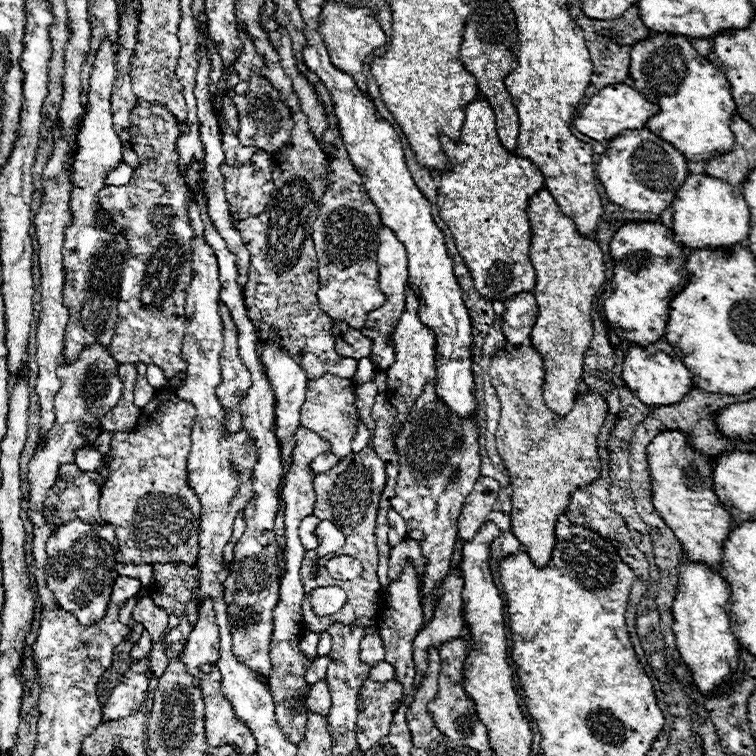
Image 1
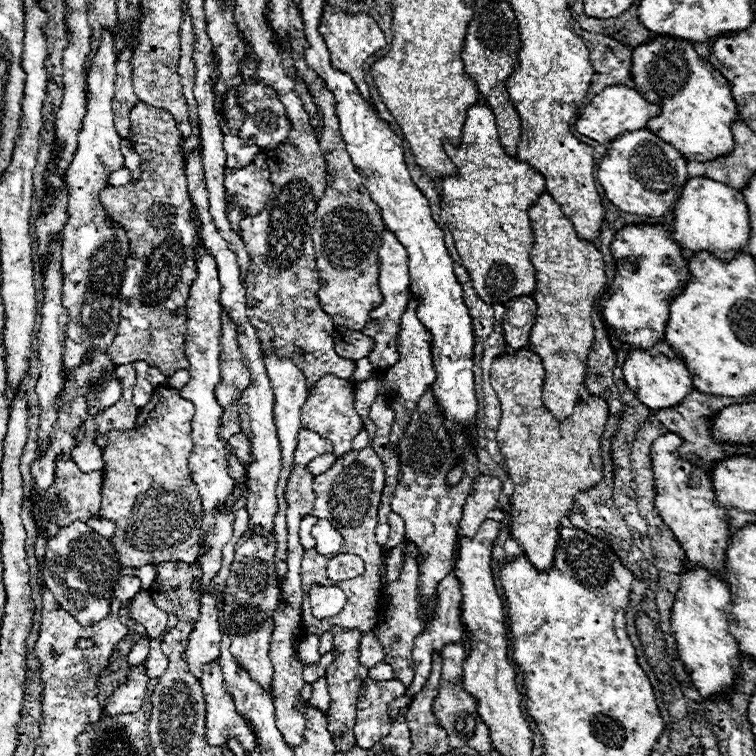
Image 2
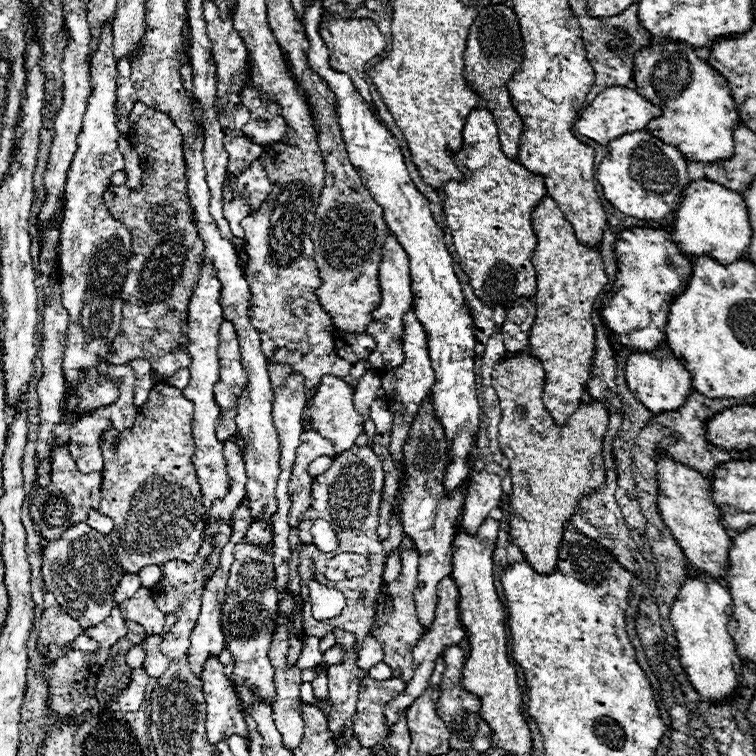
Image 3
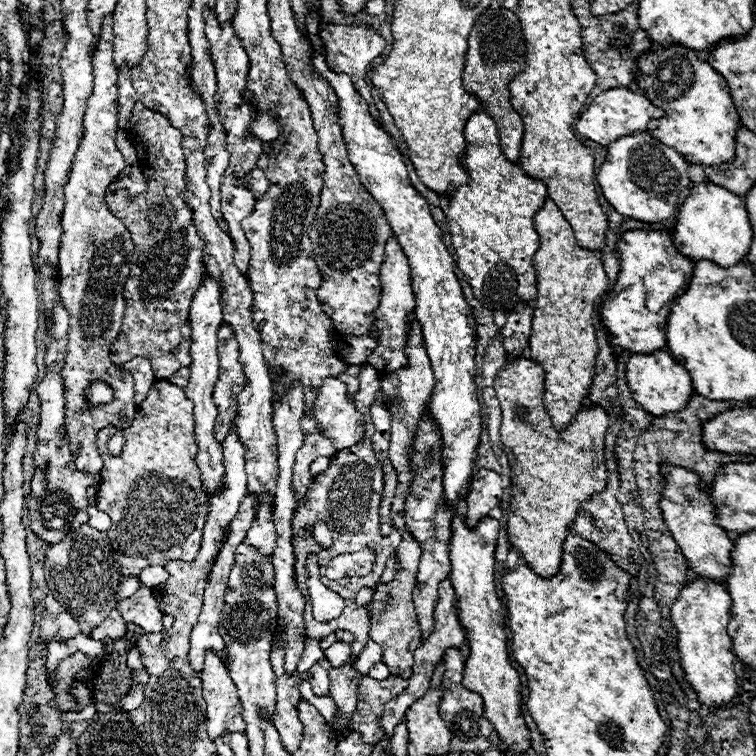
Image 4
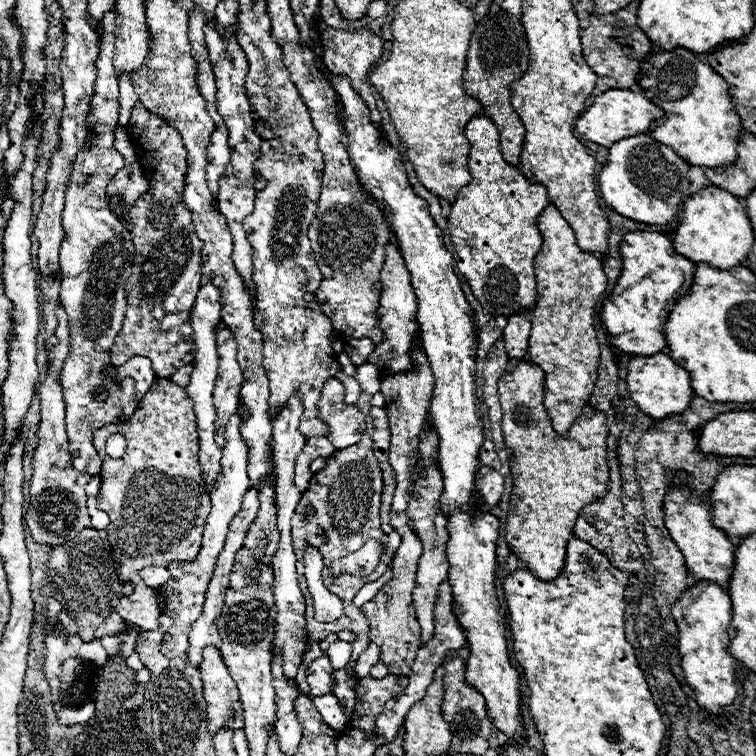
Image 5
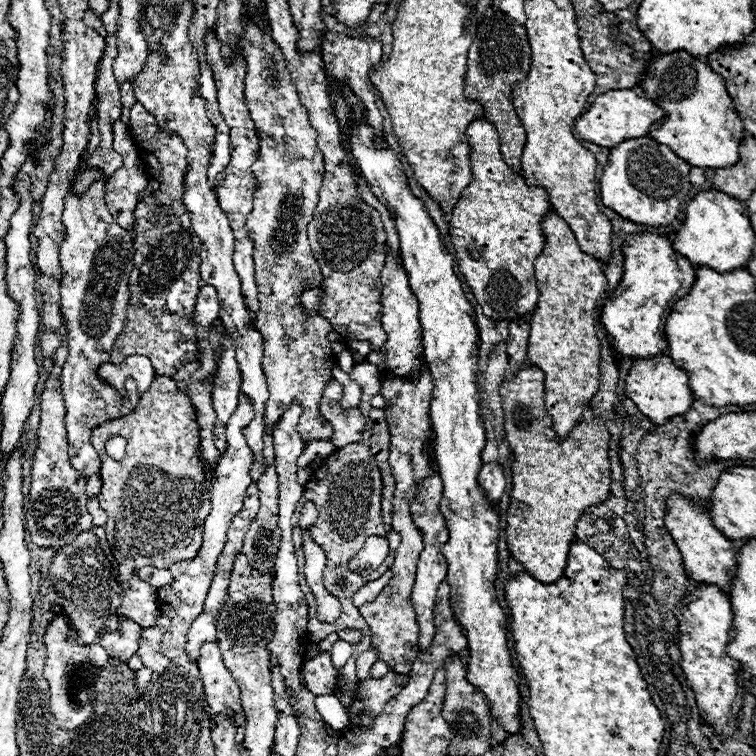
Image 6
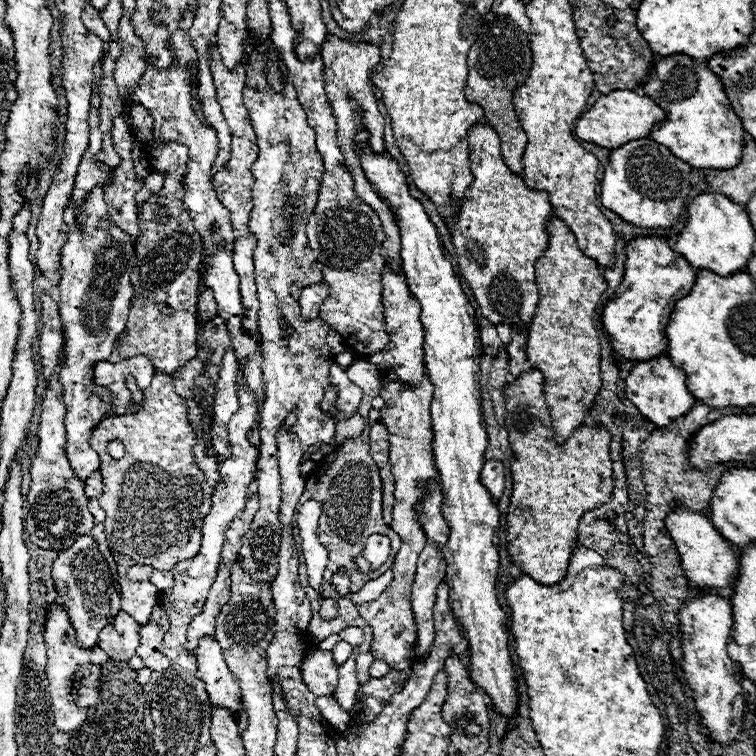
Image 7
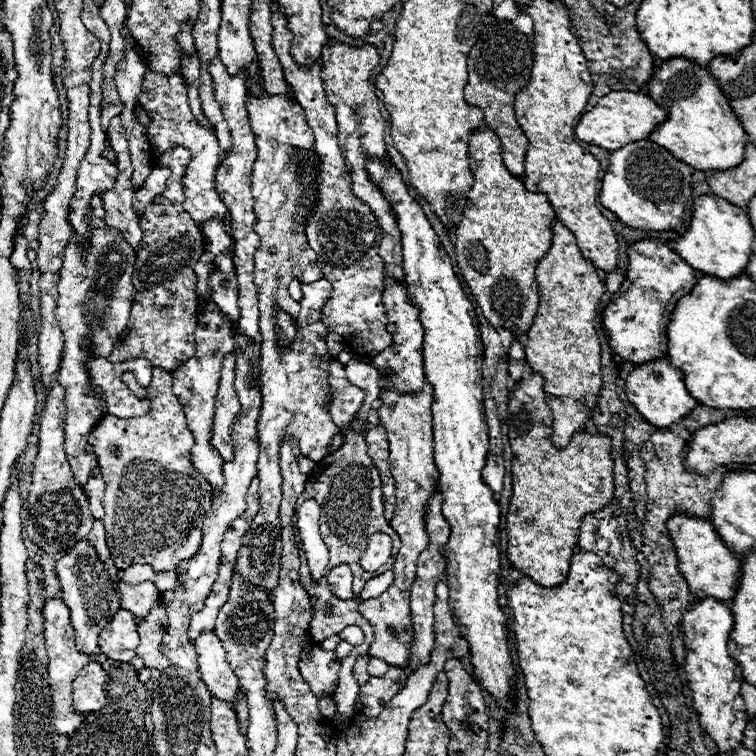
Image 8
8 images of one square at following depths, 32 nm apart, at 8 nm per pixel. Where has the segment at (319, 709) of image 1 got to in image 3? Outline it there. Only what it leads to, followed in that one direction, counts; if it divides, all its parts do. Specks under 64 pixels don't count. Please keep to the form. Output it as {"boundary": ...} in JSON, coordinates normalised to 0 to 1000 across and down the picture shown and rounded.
{"boundary":[[[431,886],[426,892],[421,892],[421,897],[413,902],[415,910],[415,923],[418,926],[431,926],[434,923],[434,897],[431,897]]]}

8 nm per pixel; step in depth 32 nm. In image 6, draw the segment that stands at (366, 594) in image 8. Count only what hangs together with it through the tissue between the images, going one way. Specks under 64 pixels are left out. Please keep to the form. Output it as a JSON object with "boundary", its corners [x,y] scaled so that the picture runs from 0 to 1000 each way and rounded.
{"boundary":[[[511,754],[500,767],[487,770],[476,783],[468,786],[468,799],[471,799],[471,802],[479,802],[479,799],[484,799],[484,796],[492,796],[492,794],[505,783],[505,778],[513,772],[516,765],[519,765],[519,757]]]}

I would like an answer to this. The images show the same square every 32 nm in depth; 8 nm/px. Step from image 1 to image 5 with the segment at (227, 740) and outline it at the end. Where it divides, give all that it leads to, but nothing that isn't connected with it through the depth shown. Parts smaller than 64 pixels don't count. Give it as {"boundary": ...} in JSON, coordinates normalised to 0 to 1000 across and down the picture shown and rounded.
{"boundary":[[[270,857],[265,897],[270,902],[270,926],[275,931],[278,974],[283,974],[296,960],[307,966],[323,963],[323,947],[312,902],[304,897],[299,878],[286,857]]]}

